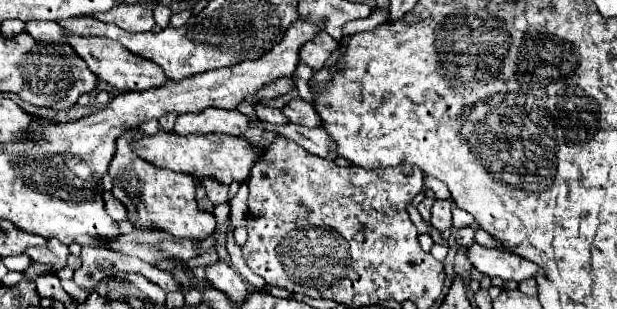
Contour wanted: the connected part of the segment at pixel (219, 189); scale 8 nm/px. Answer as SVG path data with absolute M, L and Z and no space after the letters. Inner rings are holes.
M203 180L203 186L207 188L207 196L213 204L223 204L229 200L229 186L217 182L217 180Z

